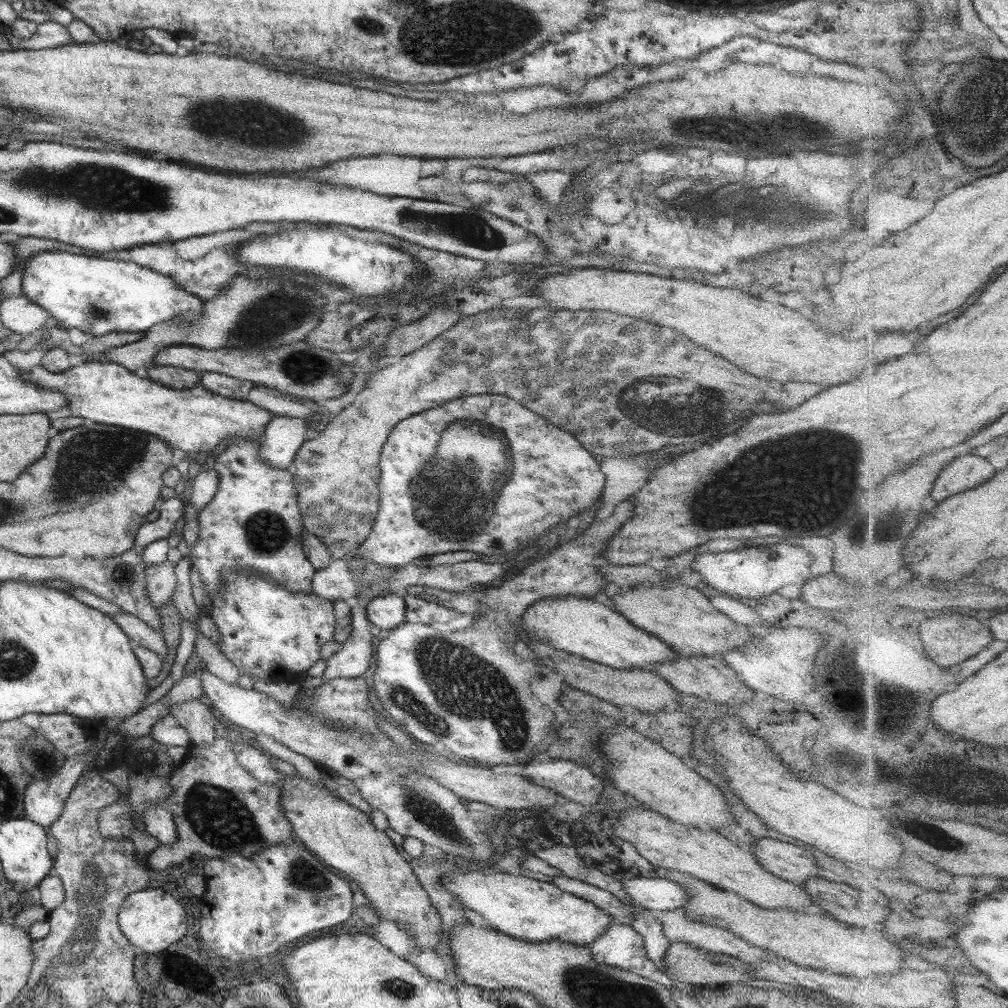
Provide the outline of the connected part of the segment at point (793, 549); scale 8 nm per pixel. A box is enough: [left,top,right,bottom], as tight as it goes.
[692,543,813,598]

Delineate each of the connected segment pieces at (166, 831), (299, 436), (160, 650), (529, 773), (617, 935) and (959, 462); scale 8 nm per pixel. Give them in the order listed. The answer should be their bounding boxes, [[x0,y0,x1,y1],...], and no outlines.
[[142,803,176,845],[259,415,309,469],[110,613,166,658],[523,758,604,806],[589,922,674,988],[931,454,997,502]]

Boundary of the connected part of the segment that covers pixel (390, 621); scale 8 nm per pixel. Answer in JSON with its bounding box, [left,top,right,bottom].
[365,592,405,632]

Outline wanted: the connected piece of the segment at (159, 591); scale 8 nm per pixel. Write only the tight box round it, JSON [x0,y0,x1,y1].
[146,559,176,609]

